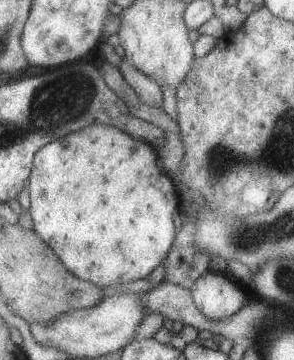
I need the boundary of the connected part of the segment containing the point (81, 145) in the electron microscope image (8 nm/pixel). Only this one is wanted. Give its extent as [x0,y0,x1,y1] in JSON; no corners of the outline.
[29,125,183,288]

